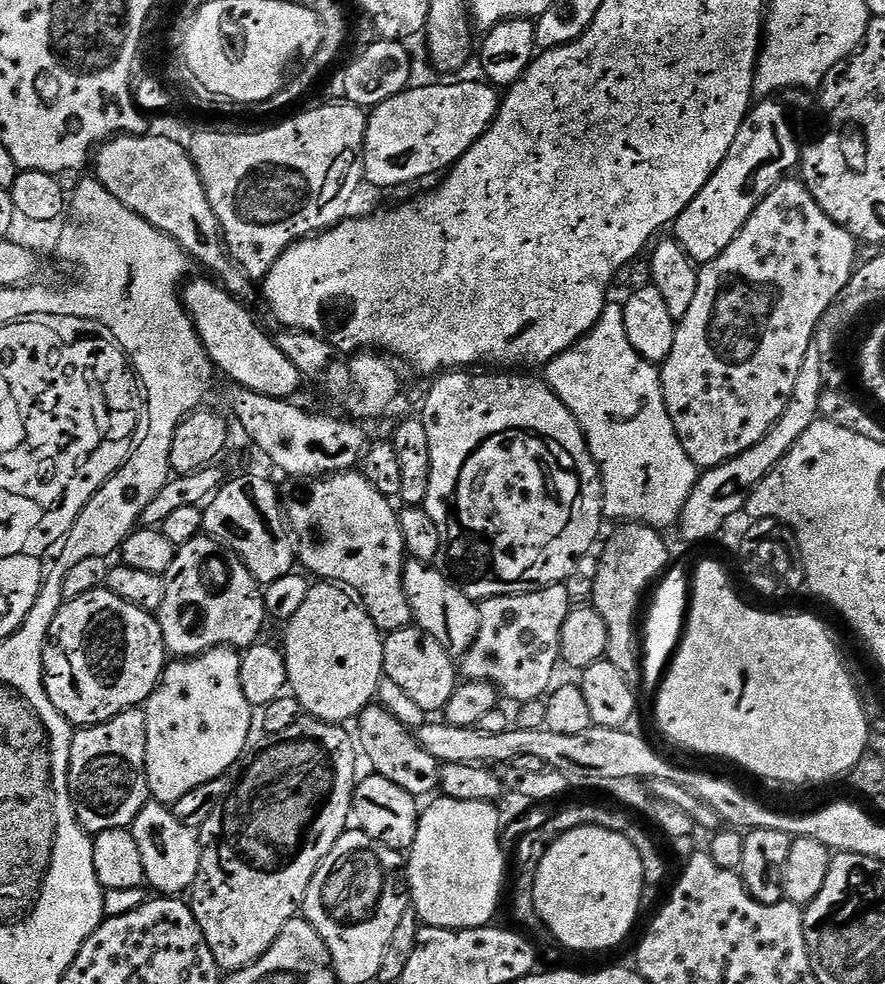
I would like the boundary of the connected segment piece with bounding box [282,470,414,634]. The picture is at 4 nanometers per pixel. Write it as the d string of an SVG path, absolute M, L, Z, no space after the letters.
M353 470L351 472L338 472L334 476L330 476L327 478L304 478L299 481L300 484L297 488L292 488L288 492L286 492L286 499L282 504L282 512L286 517L287 523L290 525L291 531L292 528L294 531L300 535L300 544L298 540L298 560L302 565L305 564L306 567L309 568L307 571L311 573L313 577L316 575L316 578L319 578L324 582L335 582L345 589L351 590L358 597L361 604L364 605L364 609L368 611L370 614L370 618L374 623L380 627L381 633L387 634L390 632L396 632L400 628L409 627L413 623L413 615L411 606L408 604L407 596L404 591L401 590L401 565L398 563L396 565L396 560L403 561L406 556L406 549L404 547L404 539L402 538L402 530L400 529L400 518L397 512L397 509L394 507L391 508L389 497L384 496L380 493L374 485L372 485L371 481L367 479L363 474L359 471Z

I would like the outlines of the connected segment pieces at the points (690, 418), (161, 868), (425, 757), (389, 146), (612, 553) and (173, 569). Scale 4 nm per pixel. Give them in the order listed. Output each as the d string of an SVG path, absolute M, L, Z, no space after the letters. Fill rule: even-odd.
M785 178L766 198L762 198L760 205L750 214L746 226L726 250L718 258L714 258L709 264L703 265L699 269L698 290L694 290L694 302L690 302L690 310L680 319L676 325L674 334L674 346L670 354L662 362L660 368L660 385L664 391L664 401L666 410L670 414L670 422L674 422L674 430L682 442L682 450L690 454L690 458L695 462L697 469L705 470L726 463L728 460L749 450L756 442L761 442L762 438L768 434L776 422L778 422L787 404L794 393L795 379L802 369L803 360L807 356L807 350L813 343L812 335L816 332L816 327L821 327L827 308L836 298L838 298L844 287L850 282L854 269L857 267L856 247L858 241L851 236L842 226L838 226L818 206L818 202L812 196L812 191L799 179Z
M149 802L130 825L130 831L138 842L138 854L142 854L142 870L147 887L157 888L160 891L157 893L168 898L187 893L200 869L200 837L197 829L184 825L171 807Z
M373 702L362 709L354 721L354 727L359 751L363 759L365 756L372 763L371 771L375 775L384 776L390 782L394 782L394 786L402 786L402 790L417 798L428 795L431 797L431 792L435 793L439 789L441 765L430 754L424 752L417 737L392 712Z
M460 80L457 84L424 84L421 88L409 86L371 109L368 112L362 157L365 178L376 188L396 188L399 184L412 184L435 172L443 173L456 164L462 154L474 146L478 138L482 138L485 130L491 128L496 112L500 109L501 93L491 83L483 83Z
M626 522L617 528L609 538L596 570L592 606L606 622L606 658L616 665L627 666L634 658L632 628L640 596L649 582L653 583L669 567L671 560L670 552L661 537L663 535L657 529L635 522Z
M199 534L177 547L174 562L163 577L164 597L158 619L165 649L173 657L199 656L200 653L209 652L212 648L230 647L243 650L261 639L260 631L264 628L264 620L266 621L262 586L234 553L229 552L211 536Z

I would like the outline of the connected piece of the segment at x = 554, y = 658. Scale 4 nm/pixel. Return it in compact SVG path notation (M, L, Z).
M567 583L551 584L549 588L539 588L536 591L522 593L519 596L494 596L490 600L483 601L483 603L479 605L480 625L478 626L475 642L471 644L468 651L463 653L462 656L460 664L461 675L469 681L486 681L491 683L505 697L507 695L510 699L518 701L518 704L539 701L551 689L554 682L552 681L552 674L556 664L558 665L560 660L560 631L562 630L562 622L566 622L570 611L570 603L568 604L568 587L569 585Z

